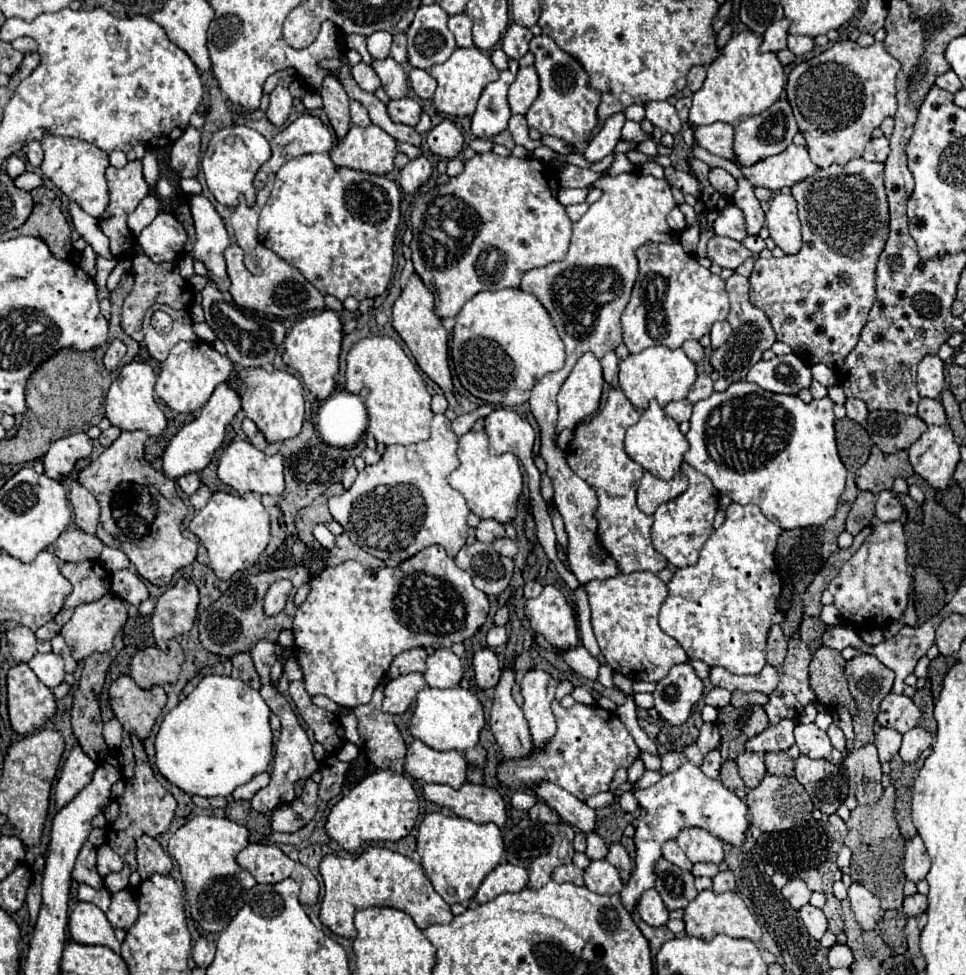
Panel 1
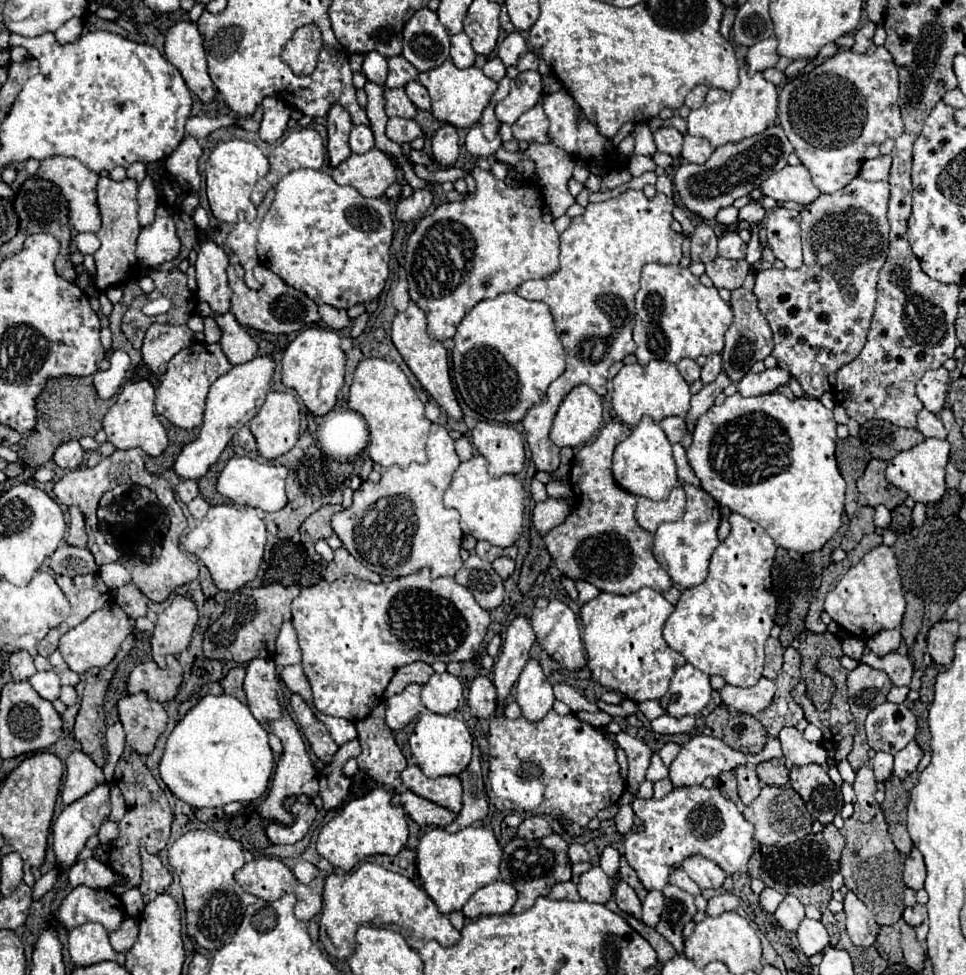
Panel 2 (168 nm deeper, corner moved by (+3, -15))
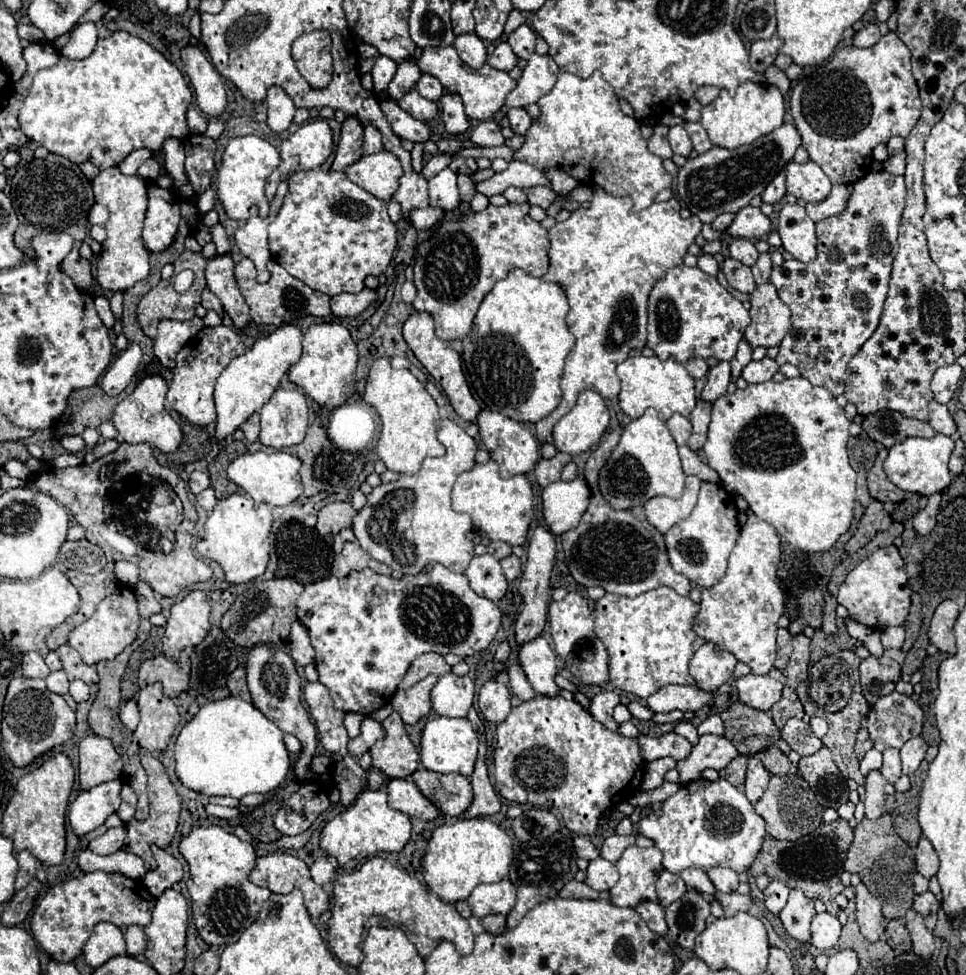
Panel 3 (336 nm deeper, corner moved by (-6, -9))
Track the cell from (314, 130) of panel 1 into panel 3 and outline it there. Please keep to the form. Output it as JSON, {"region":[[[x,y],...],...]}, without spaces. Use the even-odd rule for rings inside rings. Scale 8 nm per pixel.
{"region":[[[325,120],[305,122],[295,134],[281,144],[281,166],[283,178],[295,172],[313,170],[321,166],[333,154],[333,136]]]}

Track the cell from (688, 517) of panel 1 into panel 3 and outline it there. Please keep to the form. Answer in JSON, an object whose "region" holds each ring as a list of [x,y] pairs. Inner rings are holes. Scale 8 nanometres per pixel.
{"region":[[[703,482],[699,490],[699,500],[693,512],[665,534],[665,544],[667,544],[671,566],[679,574],[687,576],[691,584],[699,588],[711,588],[725,576],[727,558],[739,538],[739,530],[741,528],[737,522],[735,498],[723,486]]]}

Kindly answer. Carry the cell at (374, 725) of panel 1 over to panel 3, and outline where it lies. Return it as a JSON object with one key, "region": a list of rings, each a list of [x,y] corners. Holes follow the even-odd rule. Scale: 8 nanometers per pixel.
{"region":[[[391,712],[383,720],[387,736],[373,744],[369,750],[373,766],[385,772],[389,778],[407,778],[419,768],[419,752],[411,744],[405,724],[397,712]]]}

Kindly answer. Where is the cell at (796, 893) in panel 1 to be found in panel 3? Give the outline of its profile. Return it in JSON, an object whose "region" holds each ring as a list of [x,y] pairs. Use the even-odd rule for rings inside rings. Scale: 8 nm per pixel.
{"region":[[[791,890],[789,900],[781,910],[779,918],[791,938],[795,938],[797,942],[811,940],[809,924],[815,918],[815,908],[813,908],[813,900],[807,898],[801,890]]]}

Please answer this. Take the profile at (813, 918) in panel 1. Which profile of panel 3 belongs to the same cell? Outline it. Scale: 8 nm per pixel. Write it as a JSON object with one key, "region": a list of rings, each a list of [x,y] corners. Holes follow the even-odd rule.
{"region":[[[823,912],[817,914],[811,922],[811,944],[819,950],[829,950],[837,946],[839,934],[841,934],[841,922],[837,920],[837,916]]]}

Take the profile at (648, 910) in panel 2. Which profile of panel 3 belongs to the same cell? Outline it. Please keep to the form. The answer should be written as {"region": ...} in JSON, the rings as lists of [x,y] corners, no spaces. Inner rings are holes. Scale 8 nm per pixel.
{"region":[[[667,870],[661,872],[659,880],[657,880],[657,894],[659,894],[659,902],[661,906],[669,906],[671,902],[679,900],[685,894],[687,886],[683,882],[683,878],[679,878],[679,874],[671,874]]]}

